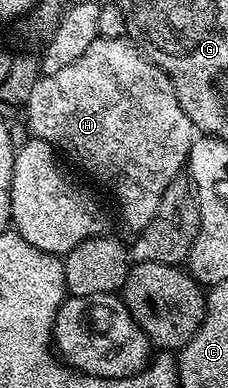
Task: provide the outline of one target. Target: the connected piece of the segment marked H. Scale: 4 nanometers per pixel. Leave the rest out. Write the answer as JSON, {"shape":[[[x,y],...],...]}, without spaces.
{"shape":[[[99,35],[78,62],[70,62],[58,74],[41,75],[30,90],[26,111],[32,131],[29,133],[56,149],[61,157],[69,156],[86,175],[109,188],[120,207],[121,218],[132,230],[150,226],[166,186],[185,171],[194,139],[192,123],[178,102],[178,94],[174,94],[172,79],[124,36]]]}

